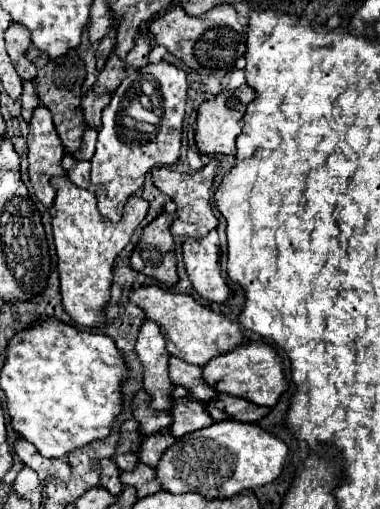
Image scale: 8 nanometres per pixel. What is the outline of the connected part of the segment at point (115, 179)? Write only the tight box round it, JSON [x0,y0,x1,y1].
[90,62,186,222]

